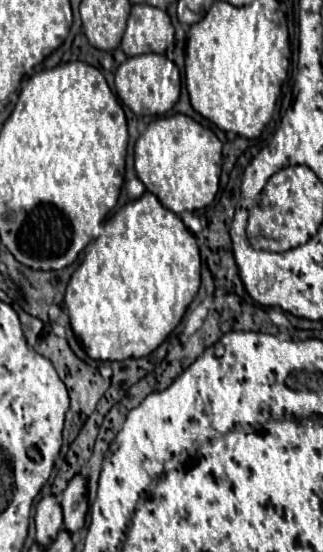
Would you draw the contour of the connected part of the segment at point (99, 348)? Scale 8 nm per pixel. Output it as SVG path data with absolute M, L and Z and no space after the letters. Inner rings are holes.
M151 192L113 214L81 266L73 272L65 306L71 328L93 360L127 360L151 354L181 322L201 284L195 236Z

